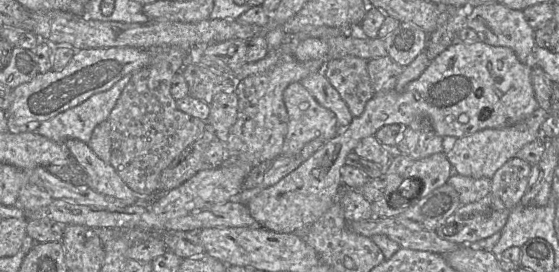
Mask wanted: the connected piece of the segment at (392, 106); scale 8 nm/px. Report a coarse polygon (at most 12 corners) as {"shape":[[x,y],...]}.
{"shape":[[456,41],[247,203],[298,234],[339,196],[347,155],[385,125],[441,137],[538,108],[532,66]]}

